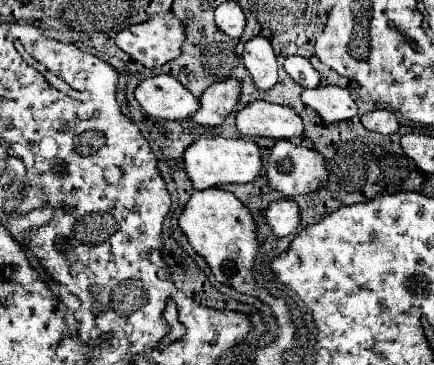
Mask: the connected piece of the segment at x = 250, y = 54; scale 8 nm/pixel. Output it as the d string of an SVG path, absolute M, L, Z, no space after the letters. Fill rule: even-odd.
M265 37L249 39L245 43L243 61L257 89L267 91L277 83L277 59L269 39Z

